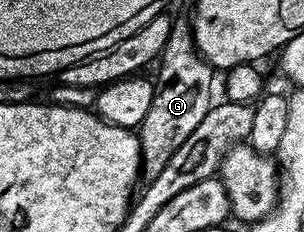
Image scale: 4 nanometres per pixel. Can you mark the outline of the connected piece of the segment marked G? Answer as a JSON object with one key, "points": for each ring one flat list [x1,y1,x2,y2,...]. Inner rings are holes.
{"points":[[173,20,170,39,160,53,158,66,160,70,154,73,154,103,150,103,150,111,146,111,146,119,138,127,140,138,140,159,142,173,145,178,151,179,170,163,174,151,190,139,194,127,206,119,212,109,212,76,214,70,208,61,198,52,192,38,192,27,187,20]]}

